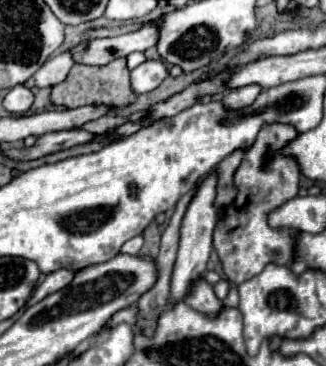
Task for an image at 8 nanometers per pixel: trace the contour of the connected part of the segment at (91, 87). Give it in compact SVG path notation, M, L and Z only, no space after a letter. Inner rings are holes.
M117 58L117 62L111 62L109 66L73 66L69 76L53 86L51 90L51 102L55 106L63 108L79 108L79 106L109 106L113 110L127 108L135 102L135 92L129 86L129 70L125 64L125 58Z

